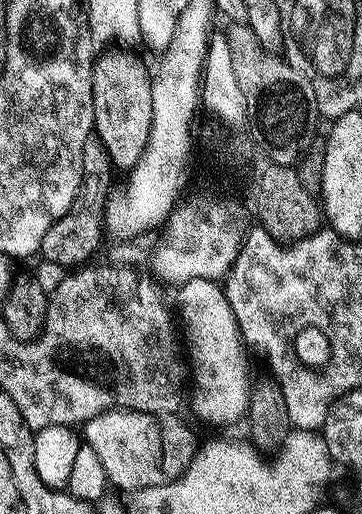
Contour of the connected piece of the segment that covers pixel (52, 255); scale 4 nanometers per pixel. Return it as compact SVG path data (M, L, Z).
M94 135L85 138L85 150L81 150L81 166L83 167L83 181L79 187L77 198L73 198L73 206L41 238L39 252L51 264L56 264L63 270L75 270L86 265L87 260L99 248L99 243L105 239L104 216L109 205L107 195L111 192L111 172L113 165L107 151Z

